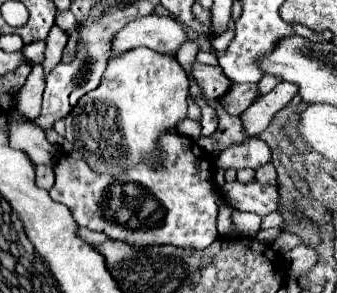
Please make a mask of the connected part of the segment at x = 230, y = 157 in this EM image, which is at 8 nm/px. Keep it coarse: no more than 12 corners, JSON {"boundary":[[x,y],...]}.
{"boundary":[[257,136],[221,152],[223,170],[255,170],[271,160]]}

